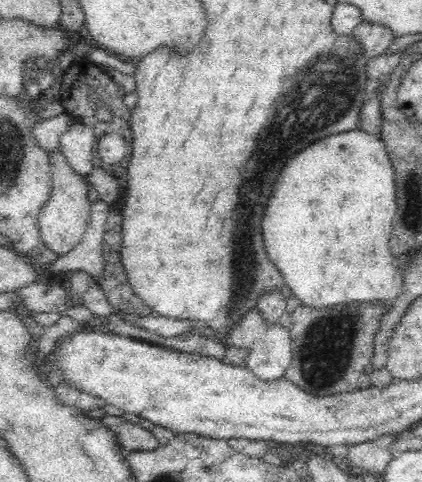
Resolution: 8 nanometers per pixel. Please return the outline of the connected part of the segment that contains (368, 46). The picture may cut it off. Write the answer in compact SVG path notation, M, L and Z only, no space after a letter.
M364 21L356 27L353 35L355 40L363 45L365 49L363 56L368 60L385 53L396 38L394 32L388 30L388 27Z

